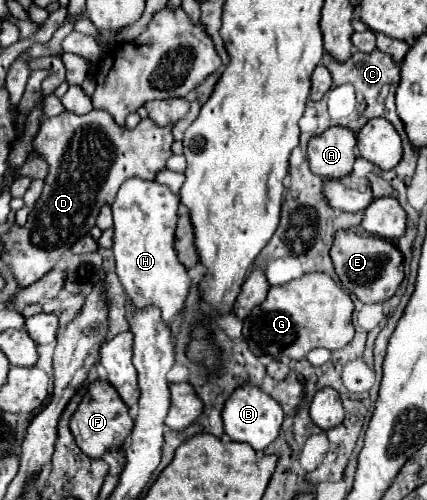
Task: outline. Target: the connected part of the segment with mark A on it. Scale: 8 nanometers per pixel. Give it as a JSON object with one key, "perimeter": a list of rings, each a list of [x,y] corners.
{"perimeter":[[[332,126],[308,142],[310,170],[320,178],[344,178],[352,172],[356,134],[342,126]]]}

